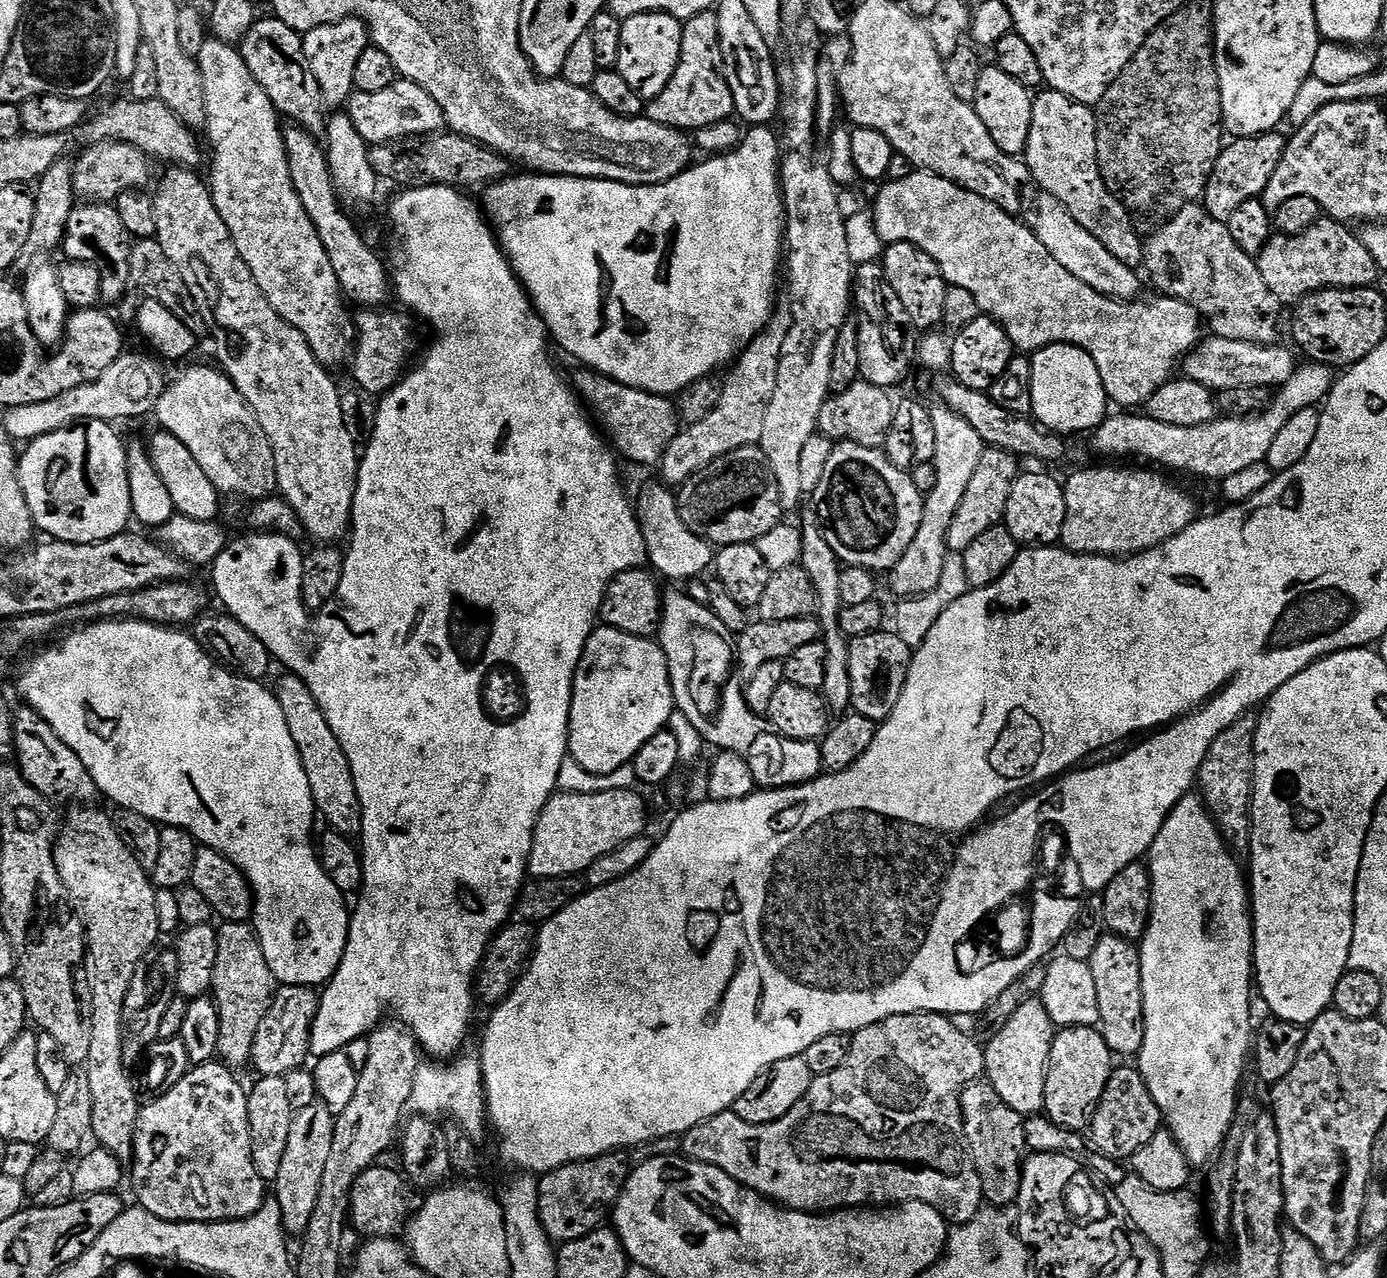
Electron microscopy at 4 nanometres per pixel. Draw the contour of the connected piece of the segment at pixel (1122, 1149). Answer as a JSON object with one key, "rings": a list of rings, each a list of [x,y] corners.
{"rings":[[[1113,1067],[1110,1082],[1106,1082],[1106,1090],[1090,1121],[1091,1147],[1093,1144],[1102,1155],[1109,1156],[1112,1160],[1128,1162],[1161,1130],[1162,1117],[1158,1102],[1154,1102],[1154,1094],[1150,1094],[1150,1086],[1146,1086],[1146,1078],[1142,1078],[1139,1067]]]}

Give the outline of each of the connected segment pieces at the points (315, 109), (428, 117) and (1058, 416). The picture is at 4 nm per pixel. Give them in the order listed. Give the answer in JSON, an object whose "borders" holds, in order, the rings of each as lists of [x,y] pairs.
{"borders":[[[[260,18],[238,47],[246,66],[250,66],[250,74],[254,74],[258,86],[266,90],[277,113],[284,118],[289,116],[293,125],[304,128],[313,136],[323,137],[326,132],[326,105],[322,90],[318,90],[318,78],[314,78],[310,62],[306,62],[303,35],[281,20]]],[[[397,78],[393,84],[386,86],[386,90],[378,90],[378,94],[353,91],[346,111],[358,134],[362,134],[369,146],[391,144],[405,136],[430,136],[445,127],[442,106],[438,106],[438,102],[434,102],[422,86],[403,78]]],[[[1051,344],[1031,353],[1030,359],[1034,370],[1032,416],[1035,423],[1053,434],[1088,434],[1104,421],[1110,401],[1102,374],[1098,374],[1098,366],[1094,366],[1094,358],[1090,358],[1090,354],[1072,344]]]]}

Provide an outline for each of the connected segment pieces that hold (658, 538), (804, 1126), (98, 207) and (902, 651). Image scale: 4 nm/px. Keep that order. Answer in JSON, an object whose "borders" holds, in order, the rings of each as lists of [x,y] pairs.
{"borders":[[[[659,479],[656,480],[650,481],[641,490],[640,497],[637,500],[635,497],[634,500],[636,521],[640,524],[642,538],[646,542],[648,561],[661,577],[664,575],[668,580],[691,582],[703,577],[705,575],[703,572],[713,567],[713,545],[691,532],[686,522],[682,522],[682,514],[676,501],[677,493],[669,485]]],[[[911,1012],[901,1016],[887,1016],[882,1022],[874,1022],[856,1031],[852,1036],[850,1054],[846,1054],[846,1062],[842,1062],[838,1070],[830,1070],[830,1074],[815,1077],[808,1093],[800,1099],[798,1106],[794,1106],[794,1110],[790,1110],[790,1114],[769,1124],[751,1124],[742,1122],[742,1118],[738,1118],[735,1110],[720,1112],[714,1118],[702,1121],[684,1133],[682,1152],[692,1160],[718,1166],[718,1170],[730,1174],[730,1178],[734,1178],[741,1186],[754,1190],[777,1205],[793,1208],[796,1212],[828,1214],[833,1210],[845,1208],[895,1206],[904,1203],[905,1200],[917,1200],[937,1208],[949,1225],[968,1224],[980,1213],[985,1198],[978,1170],[974,1166],[971,1154],[968,1153],[968,1142],[964,1138],[960,1095],[967,1084],[972,1084],[983,1076],[984,1048],[981,1041],[975,1035],[958,1030],[958,1026],[954,1026],[954,1022],[947,1015],[938,1012]]],[[[80,202],[70,214],[70,222],[64,227],[63,255],[70,260],[81,260],[87,264],[98,261],[100,265],[101,301],[105,305],[116,304],[130,292],[130,254],[133,237],[128,235],[118,210],[108,202]]],[[[881,630],[874,634],[865,636],[854,636],[847,641],[848,643],[848,692],[852,695],[851,711],[858,716],[865,716],[877,722],[888,719],[888,715],[898,706],[898,698],[902,698],[902,690],[908,681],[910,666],[914,649],[906,646],[902,638],[898,638],[895,631]]]]}

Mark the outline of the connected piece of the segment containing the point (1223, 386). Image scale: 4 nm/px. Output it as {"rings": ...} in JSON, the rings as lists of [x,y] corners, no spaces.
{"rings":[[[1213,335],[1212,340],[1201,339],[1200,343],[1184,357],[1182,372],[1185,377],[1219,394],[1239,388],[1267,388],[1285,384],[1295,374],[1298,361],[1288,348],[1251,344],[1245,340],[1227,340]]]}

